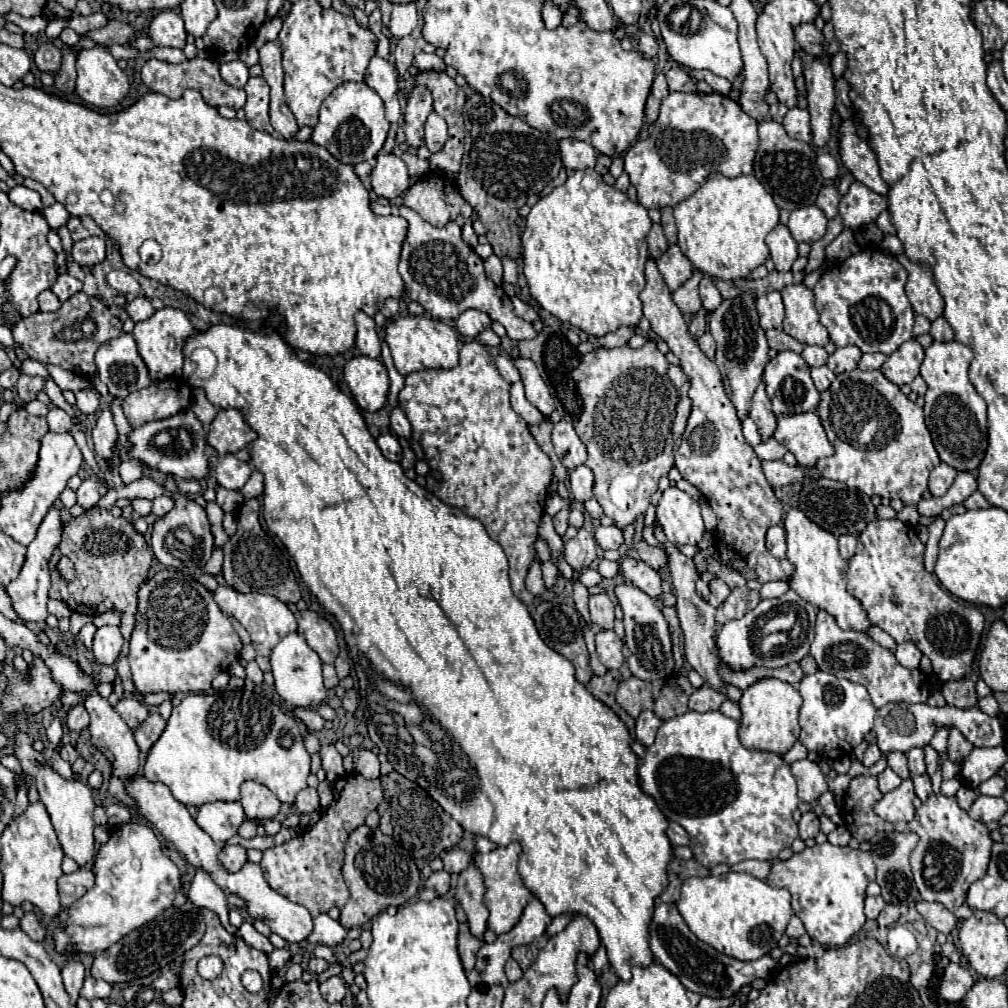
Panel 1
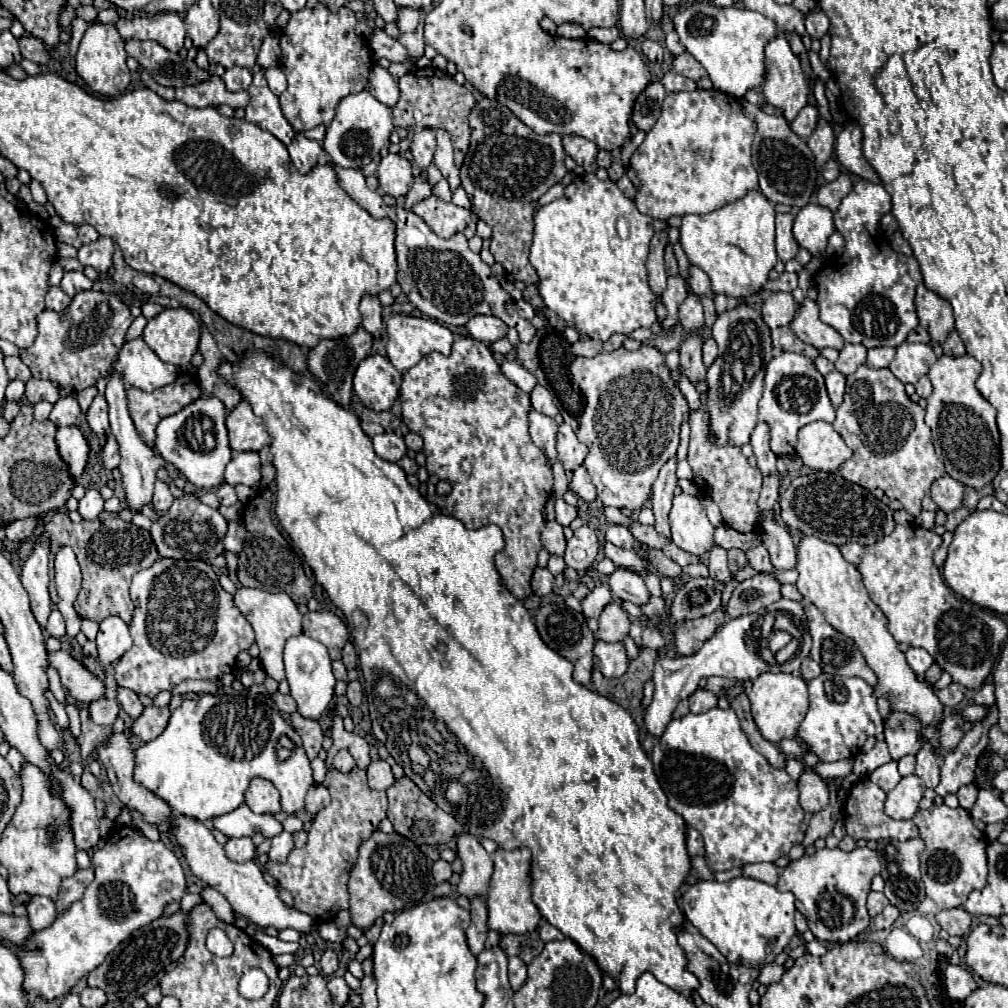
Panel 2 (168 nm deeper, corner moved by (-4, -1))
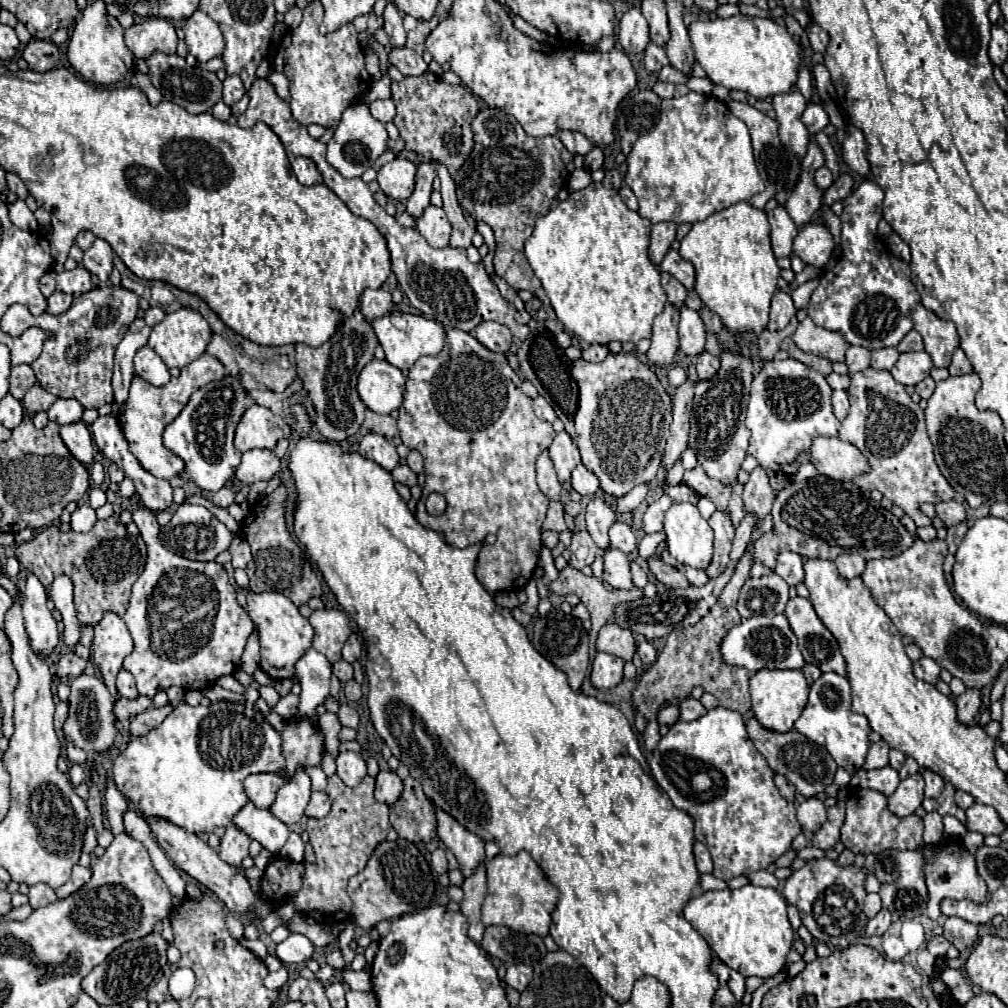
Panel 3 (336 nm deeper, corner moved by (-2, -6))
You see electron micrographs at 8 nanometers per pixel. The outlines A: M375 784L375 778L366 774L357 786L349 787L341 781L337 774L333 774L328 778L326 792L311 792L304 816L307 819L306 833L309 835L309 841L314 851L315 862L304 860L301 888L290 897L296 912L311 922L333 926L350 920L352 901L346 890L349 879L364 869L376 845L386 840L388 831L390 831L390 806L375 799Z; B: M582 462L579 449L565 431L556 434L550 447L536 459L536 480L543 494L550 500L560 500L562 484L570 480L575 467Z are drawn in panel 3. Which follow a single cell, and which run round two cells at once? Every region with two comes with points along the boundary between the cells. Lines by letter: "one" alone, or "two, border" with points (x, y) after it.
A: two, border (326, 792), (330, 801), (328, 812), (320, 818), (309, 817), (307, 819)
B: two, border (548, 447), (548, 453), (560, 483)

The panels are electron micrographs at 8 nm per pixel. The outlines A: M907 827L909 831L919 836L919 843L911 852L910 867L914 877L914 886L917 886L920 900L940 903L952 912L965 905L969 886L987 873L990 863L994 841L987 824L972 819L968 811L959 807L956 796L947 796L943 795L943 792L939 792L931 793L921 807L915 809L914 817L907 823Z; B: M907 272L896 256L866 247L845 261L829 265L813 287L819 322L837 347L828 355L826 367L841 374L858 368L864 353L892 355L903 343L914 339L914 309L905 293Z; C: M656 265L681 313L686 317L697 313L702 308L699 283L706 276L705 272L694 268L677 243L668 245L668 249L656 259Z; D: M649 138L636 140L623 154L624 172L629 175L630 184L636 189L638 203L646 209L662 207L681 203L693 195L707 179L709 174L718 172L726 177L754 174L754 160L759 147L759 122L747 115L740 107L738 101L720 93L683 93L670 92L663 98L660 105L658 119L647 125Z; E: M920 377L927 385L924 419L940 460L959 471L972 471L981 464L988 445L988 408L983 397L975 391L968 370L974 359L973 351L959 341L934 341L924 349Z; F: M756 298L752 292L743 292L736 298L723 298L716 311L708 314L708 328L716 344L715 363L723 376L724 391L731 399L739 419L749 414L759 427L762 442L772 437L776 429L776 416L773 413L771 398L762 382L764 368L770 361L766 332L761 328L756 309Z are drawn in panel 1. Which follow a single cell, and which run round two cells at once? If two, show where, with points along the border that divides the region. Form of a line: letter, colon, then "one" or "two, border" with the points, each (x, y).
A: one
B: two, border (837, 348), (854, 344), (862, 353)
C: two, border (694, 268), (687, 280), (672, 292)
D: one
E: one
F: two, border (761, 381), (752, 394), (748, 413)

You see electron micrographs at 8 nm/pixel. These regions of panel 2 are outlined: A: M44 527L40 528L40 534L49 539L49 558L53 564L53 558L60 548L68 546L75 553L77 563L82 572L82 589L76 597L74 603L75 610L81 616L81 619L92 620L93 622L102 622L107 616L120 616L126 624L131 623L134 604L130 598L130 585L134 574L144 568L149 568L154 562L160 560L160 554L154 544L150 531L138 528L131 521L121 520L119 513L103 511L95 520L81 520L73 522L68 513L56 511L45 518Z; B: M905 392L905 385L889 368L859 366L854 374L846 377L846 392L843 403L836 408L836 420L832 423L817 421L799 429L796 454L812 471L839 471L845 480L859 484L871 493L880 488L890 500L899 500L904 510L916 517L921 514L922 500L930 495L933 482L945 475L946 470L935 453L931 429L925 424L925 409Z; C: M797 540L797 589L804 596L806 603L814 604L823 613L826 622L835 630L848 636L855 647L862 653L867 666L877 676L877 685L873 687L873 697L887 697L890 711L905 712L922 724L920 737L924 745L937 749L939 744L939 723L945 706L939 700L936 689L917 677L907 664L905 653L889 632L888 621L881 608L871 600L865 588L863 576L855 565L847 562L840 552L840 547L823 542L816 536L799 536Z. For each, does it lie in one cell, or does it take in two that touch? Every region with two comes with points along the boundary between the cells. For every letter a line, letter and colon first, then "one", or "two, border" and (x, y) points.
A: one
B: two, border (832, 423), (832, 427), (852, 452), (850, 458), (838, 470)
C: one

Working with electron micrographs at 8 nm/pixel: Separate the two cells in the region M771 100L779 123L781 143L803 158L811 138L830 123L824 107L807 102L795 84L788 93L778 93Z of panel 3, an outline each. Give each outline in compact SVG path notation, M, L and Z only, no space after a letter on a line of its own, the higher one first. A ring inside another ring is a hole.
M795 84L788 93L778 93L771 100L779 123L781 143L799 158L803 158L811 140L809 130L801 121L808 102Z
M810 103L801 115L801 121L809 130L811 138L821 132L830 123L829 117L821 104Z

